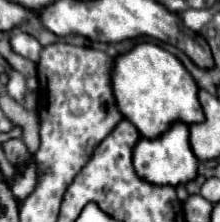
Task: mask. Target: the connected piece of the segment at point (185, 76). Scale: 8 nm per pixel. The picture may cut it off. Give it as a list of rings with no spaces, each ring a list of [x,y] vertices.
[[[139,43],[129,53],[115,59],[113,93],[117,107],[147,139],[157,139],[173,123],[203,123],[203,109],[197,91],[199,87],[183,63],[155,43]]]

